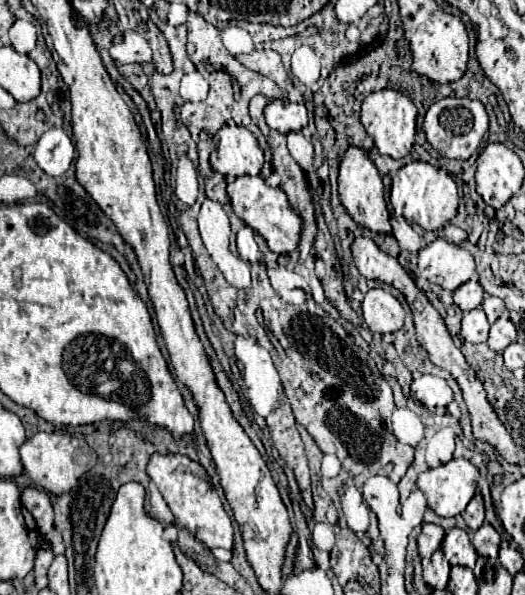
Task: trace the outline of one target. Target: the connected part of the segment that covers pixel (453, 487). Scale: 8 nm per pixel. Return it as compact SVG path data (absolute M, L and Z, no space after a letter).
M451 459L449 463L427 469L419 475L417 485L425 493L429 507L441 517L455 517L465 511L477 489L479 471L467 459Z

